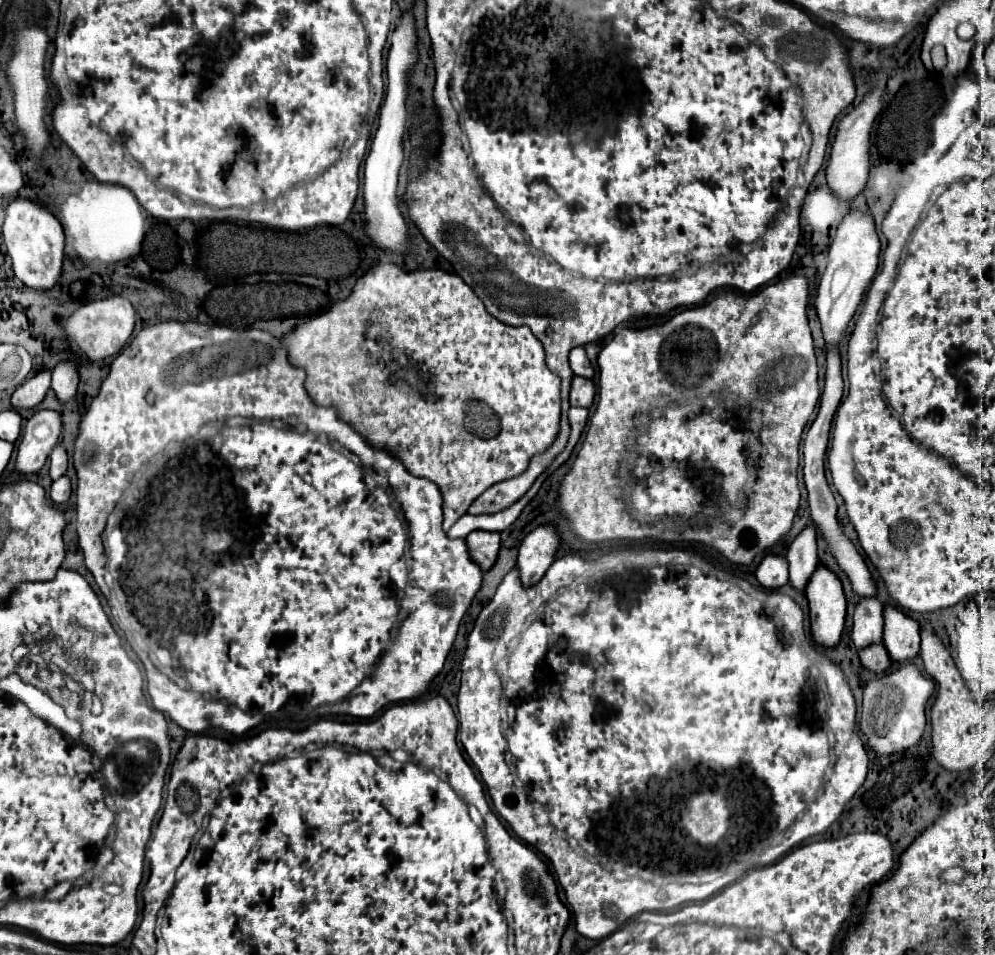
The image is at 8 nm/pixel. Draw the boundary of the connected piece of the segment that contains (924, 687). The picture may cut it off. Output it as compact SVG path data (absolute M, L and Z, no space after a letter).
M903 663L893 673L885 673L881 677L869 681L865 685L865 691L863 691L863 713L861 713L861 731L865 733L869 745L879 755L891 755L891 753L897 753L901 749L913 747L921 739L921 735L925 731L925 723L927 723L925 709L927 709L927 701L931 699L933 691L935 691L933 679L923 677L923 673L913 663Z

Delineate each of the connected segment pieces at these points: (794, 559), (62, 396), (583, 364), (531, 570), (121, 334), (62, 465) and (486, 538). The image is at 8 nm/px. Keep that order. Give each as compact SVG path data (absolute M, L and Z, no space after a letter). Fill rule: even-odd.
M815 527L803 529L787 549L789 561L789 581L803 591L811 573L815 571L817 559L817 531Z
M61 361L53 369L51 389L57 393L59 401L69 401L79 385L79 371L75 361Z
M575 347L575 349L571 351L571 355L569 355L569 365L571 365L573 373L579 375L579 377L591 379L593 373L595 373L593 367L591 367L591 363L589 363L589 359L587 359L587 353L585 353L583 347Z
M543 523L533 529L519 547L517 565L521 569L521 583L535 585L555 561L561 545L561 535L553 523Z
M113 295L107 299L99 299L93 303L83 305L79 311L75 311L67 321L63 321L63 327L71 339L87 353L89 359L105 359L109 355L119 353L125 343L129 341L133 327L135 327L135 307L129 299L121 295Z
M57 445L57 447L53 449L53 453L51 453L51 457L49 457L49 463L51 463L49 473L51 473L51 479L53 479L53 481L59 479L61 475L65 475L65 471L67 471L67 451L65 451L63 445Z
M473 531L465 539L469 557L473 563L477 563L483 571L489 571L499 555L499 533L489 531Z

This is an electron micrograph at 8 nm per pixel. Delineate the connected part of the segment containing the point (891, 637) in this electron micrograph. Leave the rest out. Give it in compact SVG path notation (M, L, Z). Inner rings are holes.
M885 605L883 619L883 645L887 647L889 657L899 663L911 661L919 653L919 623L893 605Z

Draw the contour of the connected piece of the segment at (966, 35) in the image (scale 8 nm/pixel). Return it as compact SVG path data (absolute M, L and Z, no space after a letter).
M967 19L967 21L963 21L963 23L959 23L955 31L957 31L959 39L973 39L973 37L975 37L975 33L977 33L975 23L971 23L969 19Z

